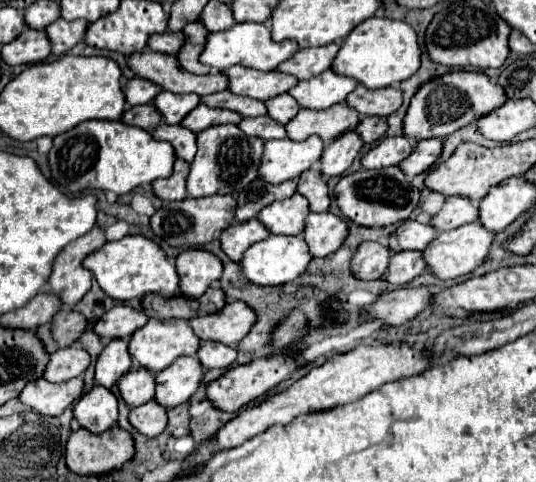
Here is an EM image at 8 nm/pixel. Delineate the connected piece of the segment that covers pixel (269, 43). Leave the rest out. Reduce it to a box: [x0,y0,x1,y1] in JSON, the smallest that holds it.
[201,22,297,72]

